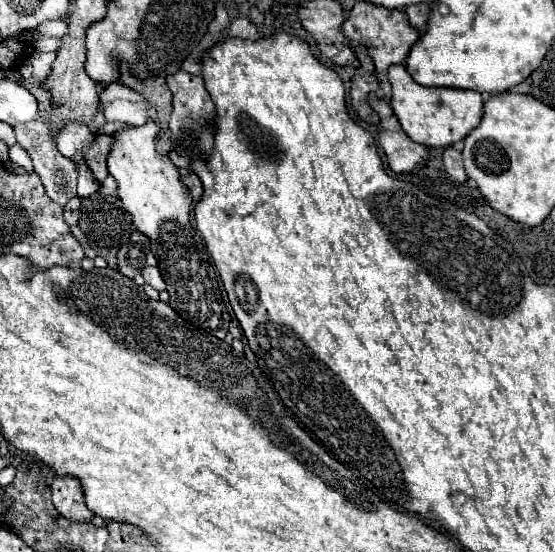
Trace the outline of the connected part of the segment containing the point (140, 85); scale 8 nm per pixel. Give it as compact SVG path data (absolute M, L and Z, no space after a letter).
M125 66L121 68L121 82L139 92L155 110L157 110L157 126L159 126L159 140L157 140L157 152L169 154L171 142L169 142L169 116L171 116L171 90L167 88L165 78L149 78L139 80L135 78Z

